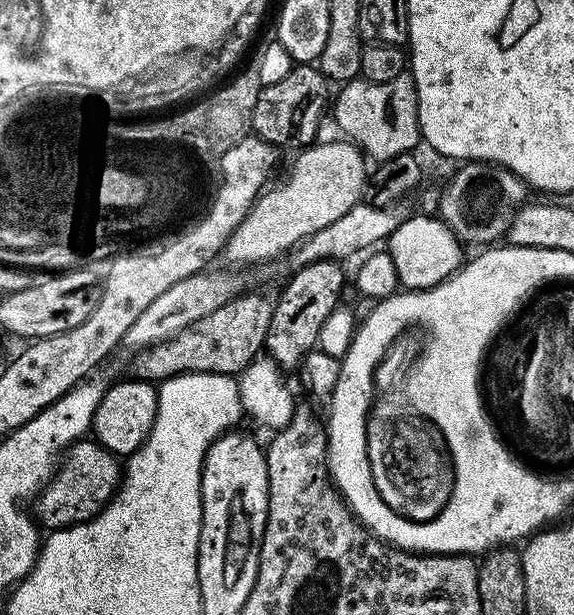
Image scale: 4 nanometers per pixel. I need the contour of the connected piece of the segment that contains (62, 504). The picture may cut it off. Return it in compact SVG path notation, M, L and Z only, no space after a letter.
M94 440L77 441L67 447L55 473L51 475L50 482L44 485L38 495L38 521L43 521L48 531L62 530L65 526L87 522L107 507L107 503L114 499L120 486L120 459Z

